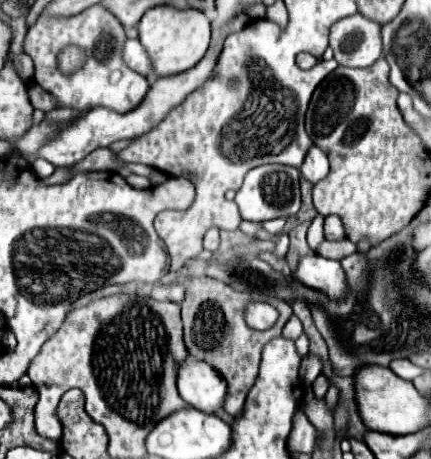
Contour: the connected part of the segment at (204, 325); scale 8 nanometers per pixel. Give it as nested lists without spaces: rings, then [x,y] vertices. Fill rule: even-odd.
[[[196,277],[190,281],[190,289],[186,293],[186,299],[182,303],[182,321],[184,321],[184,343],[190,355],[196,359],[206,361],[212,365],[228,383],[226,391],[226,405],[224,411],[230,415],[238,415],[244,407],[246,395],[252,389],[258,367],[260,367],[260,355],[262,347],[278,337],[282,333],[282,327],[292,317],[292,307],[282,299],[272,297],[258,297],[252,293],[238,293],[236,289],[230,289],[230,285],[224,285],[218,279],[210,277]],[[248,301],[268,301],[280,311],[278,323],[268,331],[254,331],[244,323],[244,305]]]

